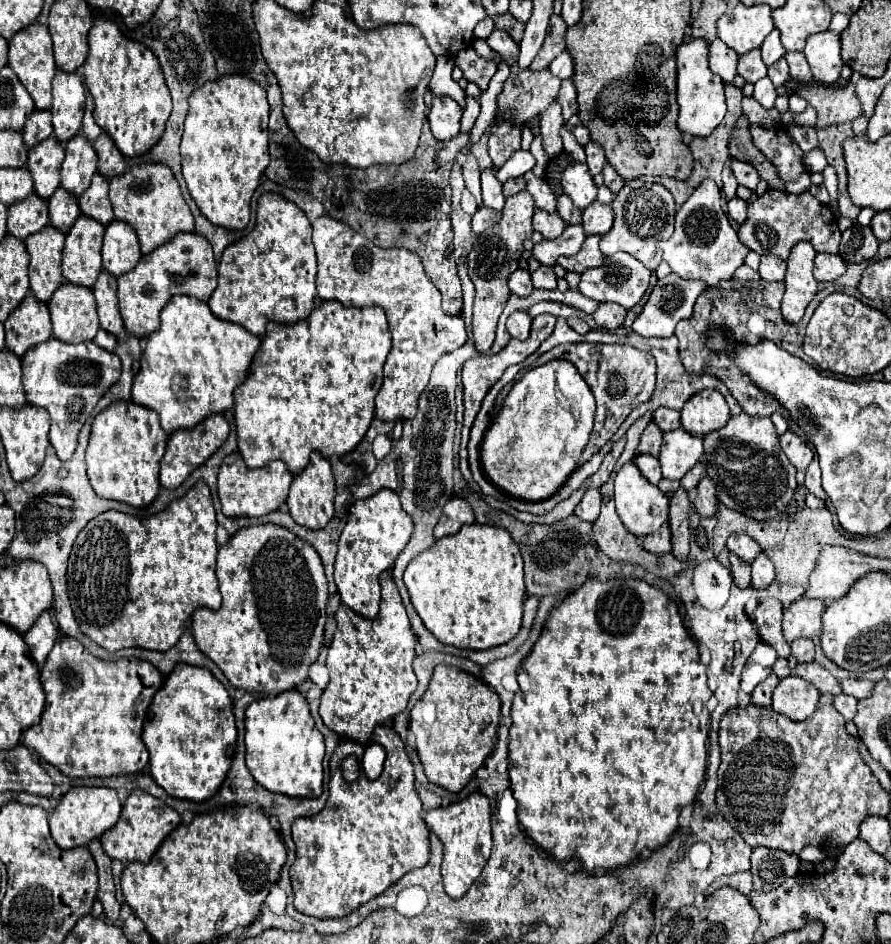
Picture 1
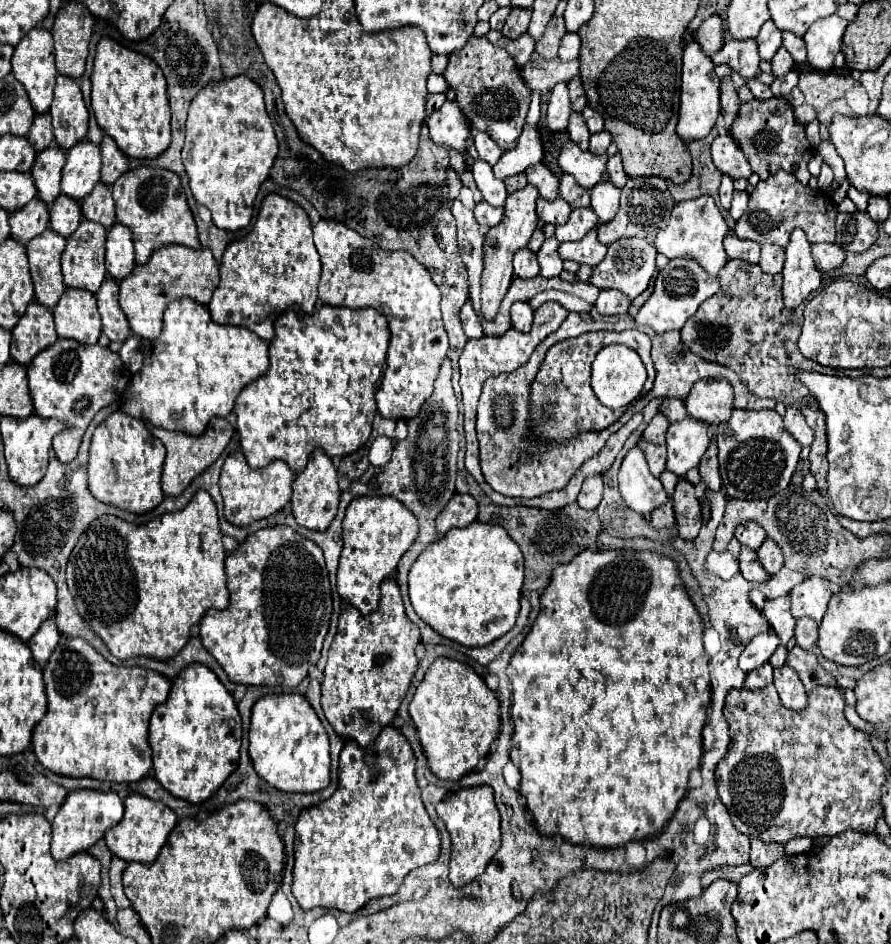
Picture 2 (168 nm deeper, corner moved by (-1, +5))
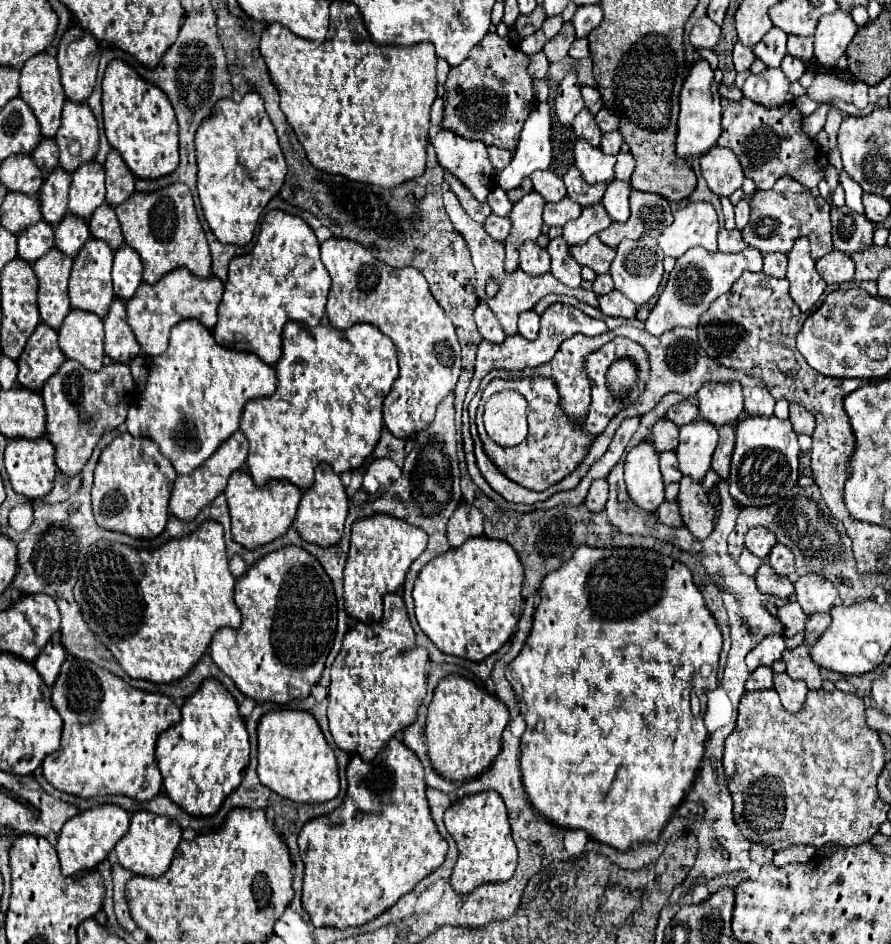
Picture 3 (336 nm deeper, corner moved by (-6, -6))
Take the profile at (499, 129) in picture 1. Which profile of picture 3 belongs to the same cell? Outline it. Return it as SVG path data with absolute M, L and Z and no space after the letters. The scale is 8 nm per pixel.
M487 34L473 52L469 52L465 64L451 68L445 82L445 116L439 130L451 130L467 140L481 140L485 146L505 148L515 152L519 132L535 106L533 78L527 74L529 56L519 50L517 44Z

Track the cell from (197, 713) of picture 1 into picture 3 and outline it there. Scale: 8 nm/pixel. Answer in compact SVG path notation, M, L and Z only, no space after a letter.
M205 680L183 704L181 722L167 728L157 740L157 764L167 796L193 816L211 816L241 784L249 764L249 736L235 698L219 680Z

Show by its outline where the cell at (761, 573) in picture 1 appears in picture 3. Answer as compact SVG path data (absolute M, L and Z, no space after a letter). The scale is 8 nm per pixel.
M775 544L771 554L767 556L767 564L779 574L779 576L789 576L795 572L795 558L793 552L783 546L783 544Z

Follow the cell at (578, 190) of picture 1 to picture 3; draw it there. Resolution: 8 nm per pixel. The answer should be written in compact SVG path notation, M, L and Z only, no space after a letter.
M577 140L575 144L575 166L581 170L583 178L589 184L605 182L609 184L613 176L613 164L615 156L603 154L599 146L591 146L587 140Z

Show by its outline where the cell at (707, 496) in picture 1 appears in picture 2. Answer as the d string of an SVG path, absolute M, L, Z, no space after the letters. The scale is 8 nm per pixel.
M712 441L708 451L704 453L700 465L698 465L698 471L700 471L700 479L706 483L706 489L710 491L720 491L722 483L720 483L720 473L718 473L718 461L716 461L716 443Z

